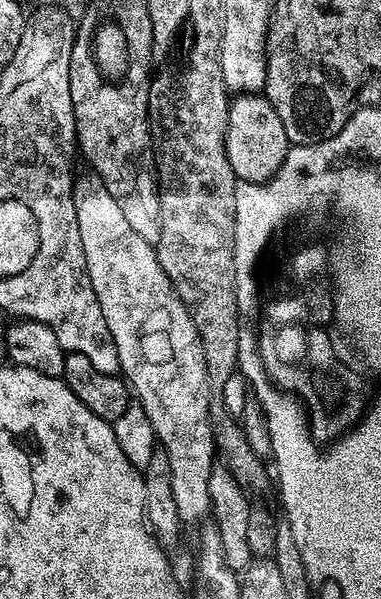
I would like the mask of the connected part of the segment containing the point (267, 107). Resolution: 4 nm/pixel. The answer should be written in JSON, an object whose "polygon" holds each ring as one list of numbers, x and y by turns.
{"polygon":[[261,93,239,95,229,103,226,119,226,155,238,182,270,181,280,164,284,164,286,151,290,147,284,124,280,124,280,116,276,116,269,97]]}

